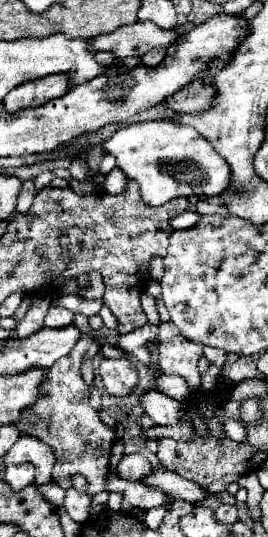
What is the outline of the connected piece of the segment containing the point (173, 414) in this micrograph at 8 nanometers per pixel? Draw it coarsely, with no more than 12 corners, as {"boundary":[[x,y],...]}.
{"boundary":[[149,392],[141,406],[159,426],[177,424],[183,404]]}

